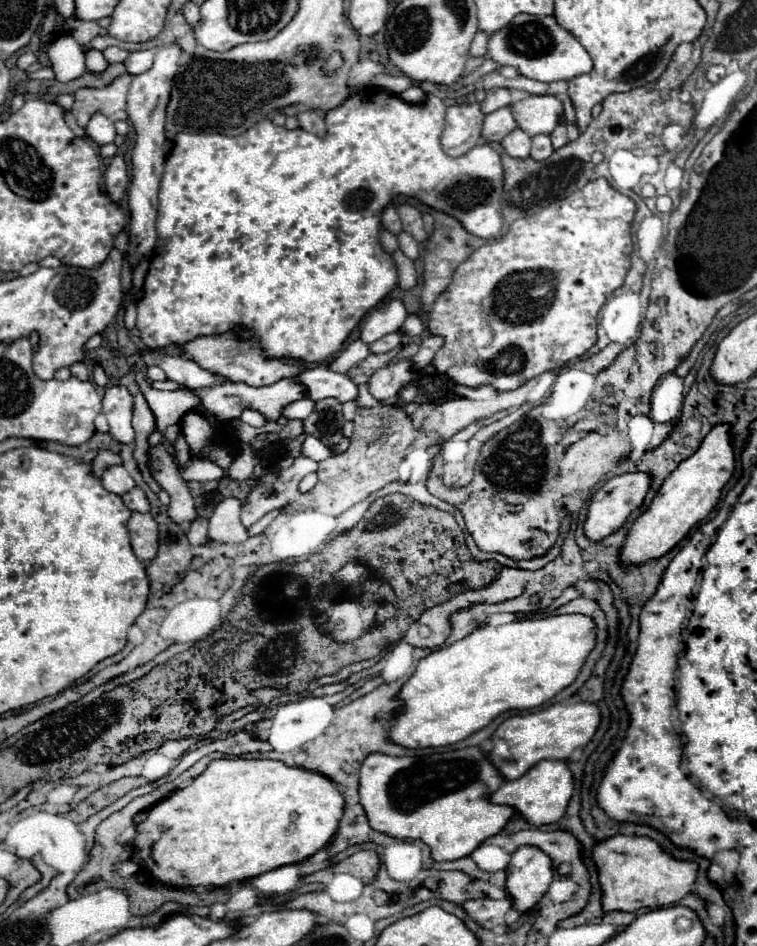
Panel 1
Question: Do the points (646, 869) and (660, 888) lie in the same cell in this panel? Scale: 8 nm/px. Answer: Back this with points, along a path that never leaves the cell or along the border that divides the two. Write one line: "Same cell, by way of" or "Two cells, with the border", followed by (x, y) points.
Same cell, by way of (655, 879)

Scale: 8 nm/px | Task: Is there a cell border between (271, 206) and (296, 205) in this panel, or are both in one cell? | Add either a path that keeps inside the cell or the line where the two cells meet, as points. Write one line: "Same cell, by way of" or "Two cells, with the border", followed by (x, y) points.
Same cell, by way of (277, 205)

